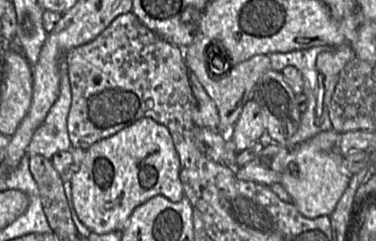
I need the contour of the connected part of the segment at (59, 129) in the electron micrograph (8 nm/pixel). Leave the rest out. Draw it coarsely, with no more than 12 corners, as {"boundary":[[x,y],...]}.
{"boundary":[[65,59],[60,92],[34,132],[27,155],[49,160],[71,151],[72,93]]}

